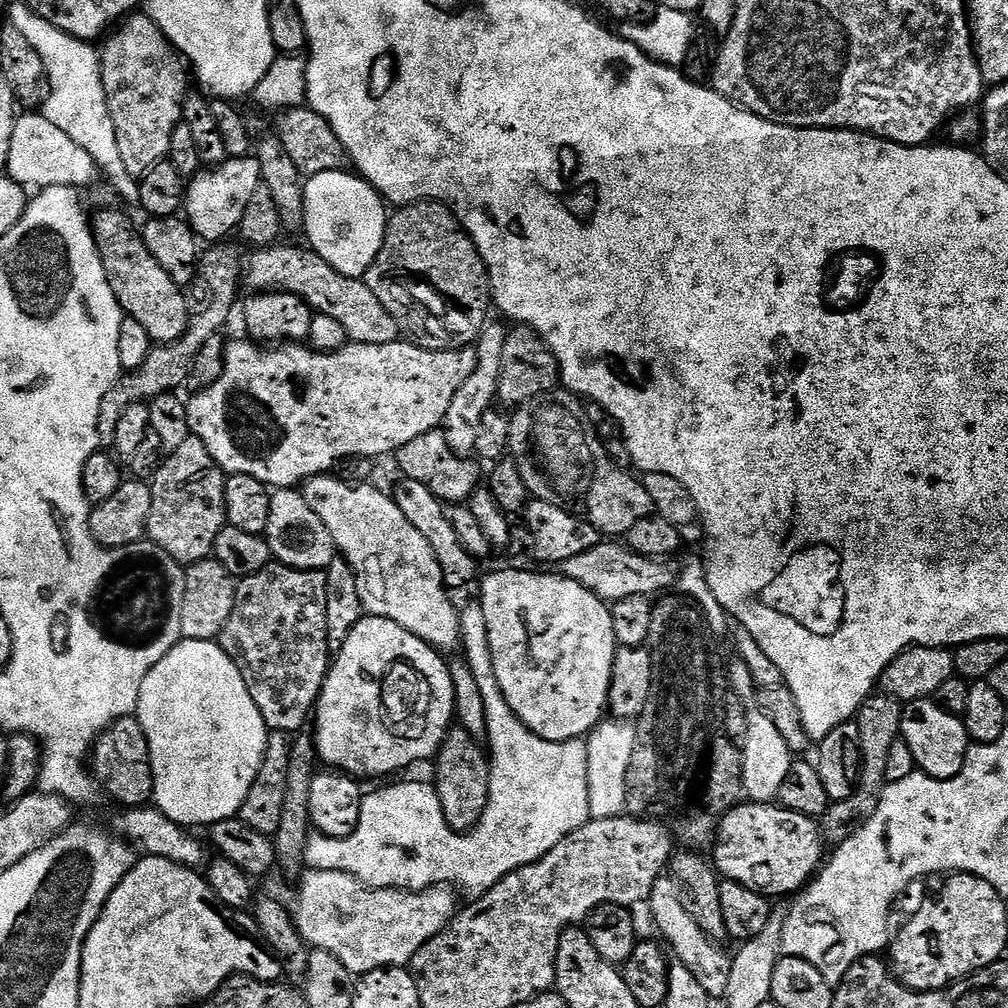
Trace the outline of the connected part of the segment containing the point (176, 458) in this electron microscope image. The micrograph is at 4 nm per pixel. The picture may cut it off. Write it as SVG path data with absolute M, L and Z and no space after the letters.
M189 435L178 450L167 453L156 477L150 482L152 501L147 539L162 546L170 558L185 566L213 555L216 539L226 526L224 482L226 473L214 462L199 438Z

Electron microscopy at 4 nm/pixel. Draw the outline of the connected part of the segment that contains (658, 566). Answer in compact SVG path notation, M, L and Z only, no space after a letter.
M601 542L598 546L594 546L590 550L586 550L582 554L574 554L574 558L570 558L564 565L562 566L562 574L566 578L570 578L574 582L578 582L582 586L586 586L586 590L590 590L591 592L594 593L600 600L605 601L605 602L611 602L614 600L621 600L622 598L631 598L634 594L642 594L643 596L652 598L655 597L655 592L664 592L667 593L669 589L667 590L668 587L675 585L678 580L678 572L677 569L674 567L673 569L671 568L670 565L671 563L665 562L664 560L652 560L648 556L643 556L642 554L638 554L637 552L633 552L631 548L625 546L623 543L620 542Z

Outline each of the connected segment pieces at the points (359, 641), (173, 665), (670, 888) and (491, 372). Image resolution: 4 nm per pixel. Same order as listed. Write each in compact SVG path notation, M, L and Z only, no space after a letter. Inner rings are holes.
M365 615L364 619L350 630L342 650L335 653L328 669L328 676L324 679L324 688L320 691L320 698L316 701L314 709L314 739L316 742L316 755L321 761L324 760L329 769L339 770L353 778L365 778L364 776L388 776L391 772L400 772L403 768L408 768L411 764L416 764L419 760L431 761L439 752L445 736L448 735L449 728L453 727L456 714L456 699L454 698L454 682L452 681L452 669L449 661L441 653L437 652L422 638L410 634L410 630L402 630L398 622L378 618L377 616Z
M181 639L175 644L166 658L146 674L134 715L148 739L152 800L163 816L189 830L196 830L199 824L211 826L239 817L242 802L246 802L246 794L250 794L250 786L258 778L270 729L265 726L258 706L254 706L238 666L234 666L216 640Z
M662 878L654 882L654 890L648 896L646 908L652 911L653 922L656 923L657 930L664 935L663 943L668 948L672 947L676 954L675 959L686 966L686 970L690 970L694 978L698 978L702 990L706 990L708 996L723 998L726 994L726 986L730 982L730 966L733 957L729 953L724 953L720 949L723 947L717 941L711 940L702 930L702 926L698 926L698 922L694 922L694 918L686 914L686 906L682 906L678 886L671 878Z
M489 322L480 331L480 339L476 341L476 365L474 374L462 382L458 394L454 394L454 402L450 402L450 410L446 410L446 418L442 425L445 438L459 456L467 457L475 453L478 442L478 430L482 426L482 414L493 407L500 391L500 371L502 370L502 346L506 346L509 329L500 324Z

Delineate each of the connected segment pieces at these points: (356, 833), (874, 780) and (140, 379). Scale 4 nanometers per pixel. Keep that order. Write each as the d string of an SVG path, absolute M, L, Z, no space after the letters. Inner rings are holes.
M472 602L472 604L466 606L463 605L460 613L460 642L462 645L463 659L468 662L470 674L474 674L474 679L478 682L478 690L482 690L482 703L486 705L486 730L488 731L486 748L490 753L492 773L490 774L490 798L486 802L486 810L482 814L482 818L468 832L456 832L448 825L446 818L442 814L442 802L438 802L435 783L428 782L428 784L423 784L420 780L408 780L405 784L392 784L389 788L380 788L377 792L372 793L369 791L367 795L365 795L364 801L362 802L362 814L358 818L358 826L346 839L330 838L329 836L319 834L309 835L306 854L304 855L304 863L309 869L317 868L318 870L338 870L339 872L345 872L356 880L359 880L361 884L366 884L370 888L401 888L407 892L421 892L424 888L455 886L461 893L464 891L465 894L468 895L468 898L475 898L486 895L493 886L498 882L502 882L502 878L506 878L506 874L510 874L522 866L530 866L534 862L538 862L550 849L558 846L558 842L562 842L562 838L574 834L574 830L578 830L583 824L588 823L591 817L591 810L590 791L587 790L587 746L585 741L578 739L550 742L546 738L534 734L517 718L514 710L510 710L510 706L502 694L502 686L498 686L498 678L494 674L494 658L490 654L490 638L486 630L486 614L482 614L482 606L478 602Z
M873 694L865 700L860 711L856 713L854 722L858 726L858 738L862 746L862 767L860 770L860 783L856 793L845 800L829 803L823 816L819 817L820 831L828 842L849 840L870 818L874 818L874 810L878 810L880 796L884 793L886 781L886 761L890 755L890 746L894 746L896 740L901 739L900 723L904 713L904 704L895 700L892 696Z
M216 242L211 245L212 248L203 253L198 265L199 275L204 276L204 284L208 287L208 292L212 297L208 300L208 305L201 310L200 313L193 315L188 321L188 329L182 334L182 338L178 338L173 344L156 344L152 353L146 358L146 362L142 362L142 366L138 366L138 370L133 372L124 372L120 379L116 381L114 386L110 386L110 390L106 390L106 398L102 398L102 406L98 410L98 430L101 437L105 441L112 441L114 438L114 426L118 426L118 418L122 418L122 413L130 406L135 404L143 404L152 400L158 394L166 394L167 392L176 392L185 387L188 375L190 374L190 366L194 362L194 358L198 354L198 350L202 350L202 346L206 346L206 338L217 335L221 331L220 327L228 320L228 315L232 312L232 307L236 304L236 291L239 290L240 284L242 288L242 256L240 260L240 252L234 245L228 244L232 242Z

